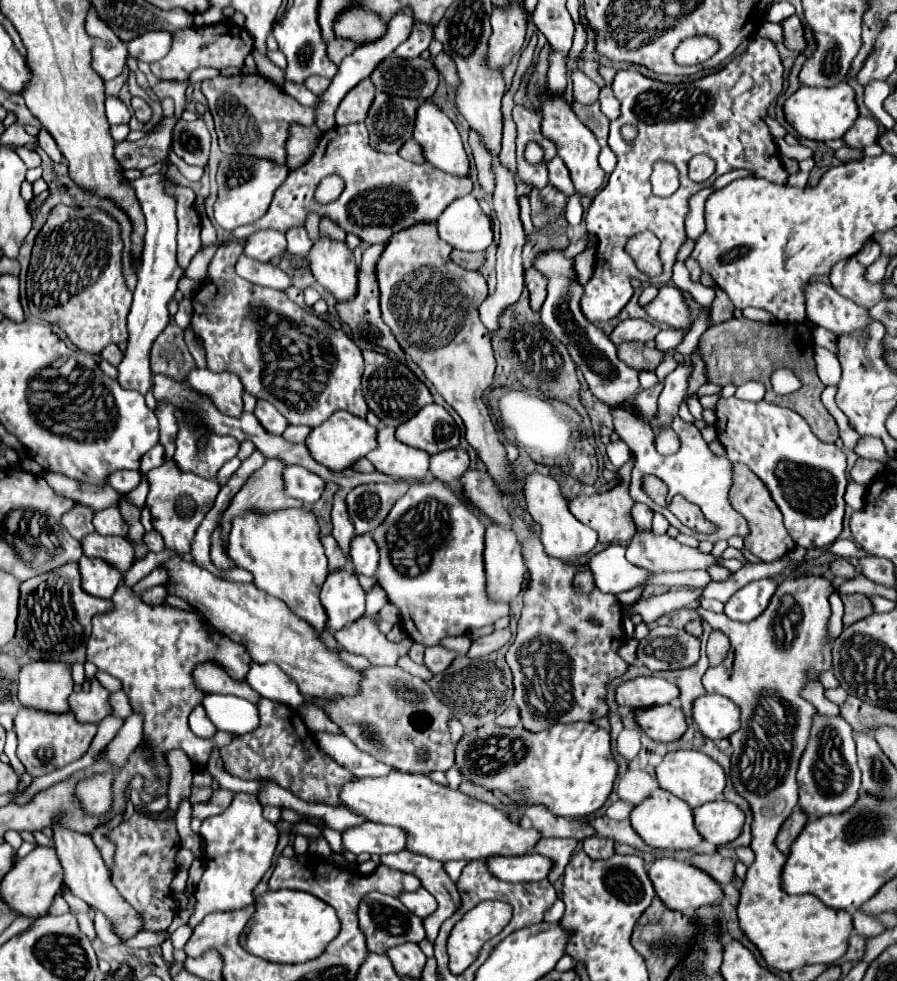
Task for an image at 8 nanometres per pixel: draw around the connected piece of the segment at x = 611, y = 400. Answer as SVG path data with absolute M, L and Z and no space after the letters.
M562 249L542 251L532 261L532 267L542 273L548 281L548 297L542 305L542 323L554 333L556 339L566 339L568 353L574 359L574 363L580 367L590 391L594 397L598 395L600 401L608 405L620 405L620 401L628 401L628 397L634 397L638 391L638 371L620 363L616 357L616 347L610 341L610 337L596 327L592 321L586 319L586 315L580 309L580 299L584 295L584 287L576 279L574 261L564 255Z

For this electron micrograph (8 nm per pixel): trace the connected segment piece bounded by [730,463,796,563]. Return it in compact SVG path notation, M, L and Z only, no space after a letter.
M740 463L734 465L734 485L730 489L730 503L748 521L750 533L744 537L744 547L752 555L756 555L760 561L766 561L766 563L776 561L776 559L784 557L788 551L792 551L796 547L796 543L788 535L788 531L784 529L782 513L780 513L778 505L772 501L766 485L750 469L746 469Z

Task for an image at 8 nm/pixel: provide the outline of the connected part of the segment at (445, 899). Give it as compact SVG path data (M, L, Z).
M410 851L388 853L382 857L382 863L392 869L400 869L404 873L416 875L422 881L422 887L428 889L438 901L438 909L430 917L424 919L426 937L434 941L442 921L448 919L460 907L460 895L456 891L456 883L446 875L440 861L434 861L434 859L428 859L424 855L416 855Z

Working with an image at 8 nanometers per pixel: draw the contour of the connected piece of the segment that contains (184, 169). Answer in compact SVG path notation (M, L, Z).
M174 153L170 155L170 161L180 169L180 173L182 173L188 181L200 181L202 175L204 175L204 171L202 171L200 167L190 167L190 165L186 165L186 163L180 161L180 157L176 157Z

